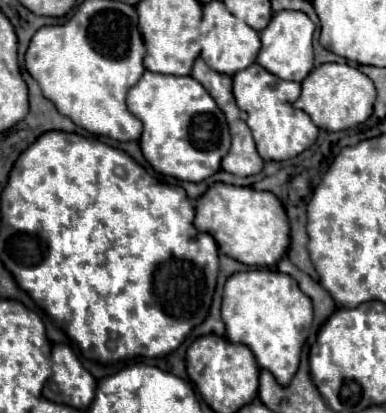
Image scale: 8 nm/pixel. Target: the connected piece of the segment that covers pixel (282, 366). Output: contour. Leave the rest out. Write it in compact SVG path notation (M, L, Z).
M271 269L235 273L225 283L221 315L227 339L253 349L259 375L260 370L267 369L273 373L281 387L287 387L297 373L301 347L313 321L311 301L309 297L305 297L305 293L301 293L297 281L293 281L293 277L285 273Z

